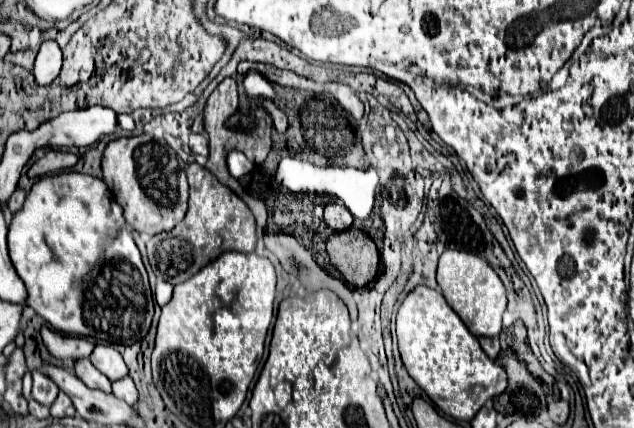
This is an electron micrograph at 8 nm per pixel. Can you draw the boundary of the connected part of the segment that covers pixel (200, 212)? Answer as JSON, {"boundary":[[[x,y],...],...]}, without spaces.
{"boundary":[[[190,163],[186,175],[190,183],[190,205],[186,217],[170,233],[158,233],[146,243],[154,275],[172,285],[190,279],[224,251],[252,253],[256,247],[256,221],[248,205],[198,163]]]}

